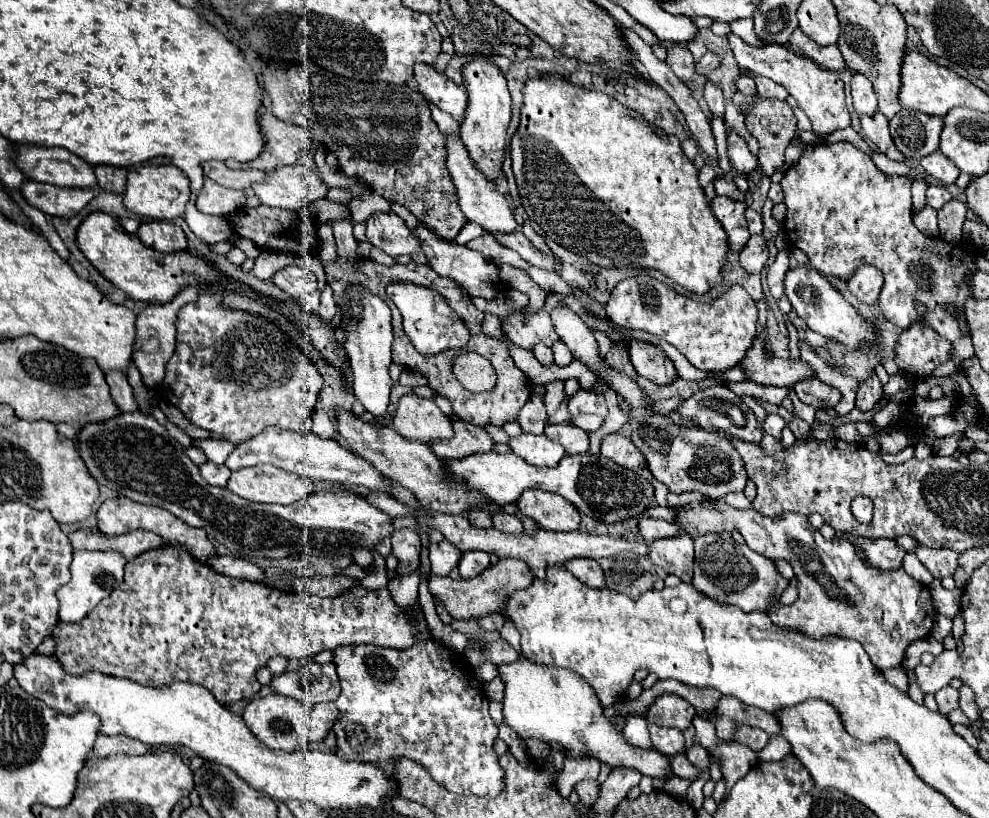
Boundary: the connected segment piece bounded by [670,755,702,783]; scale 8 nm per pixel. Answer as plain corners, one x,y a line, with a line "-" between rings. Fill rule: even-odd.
676,755
676,757
672,757
670,763
672,763
674,773
676,773
678,777
682,777
682,779
688,779
690,783
694,783
696,779
700,779
700,775
702,775
702,771
700,771
698,767
694,767
684,755

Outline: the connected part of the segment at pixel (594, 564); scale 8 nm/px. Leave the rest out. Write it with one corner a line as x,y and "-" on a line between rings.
572,559
568,561
568,565
564,565
574,577
578,577
582,583
598,589
598,587
606,587
604,581
604,571
600,569
598,561
594,559

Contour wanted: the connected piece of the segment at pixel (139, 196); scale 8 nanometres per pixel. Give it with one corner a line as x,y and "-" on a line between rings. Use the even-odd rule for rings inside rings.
142,163
128,171
128,183
124,191
124,207
140,217
152,217
170,221
184,215
184,207
190,197
190,181
176,165
154,165

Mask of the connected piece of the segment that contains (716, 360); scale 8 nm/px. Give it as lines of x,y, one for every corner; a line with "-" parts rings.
638,275
620,281
606,303
606,317
626,329
652,333
674,345
696,369
728,371
744,357
756,337
758,309
754,299
740,287
730,285
722,297
710,303
694,301
676,293
650,275

